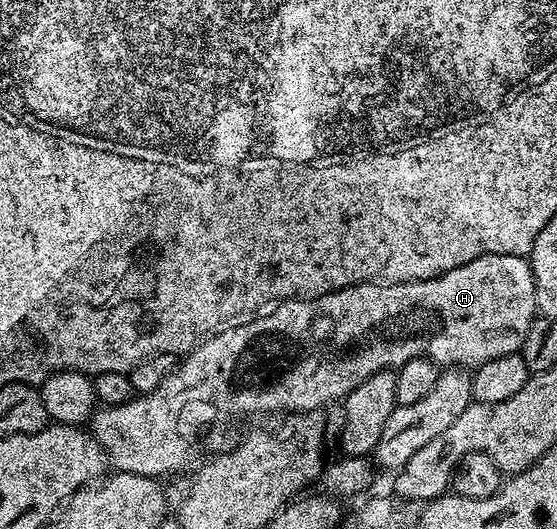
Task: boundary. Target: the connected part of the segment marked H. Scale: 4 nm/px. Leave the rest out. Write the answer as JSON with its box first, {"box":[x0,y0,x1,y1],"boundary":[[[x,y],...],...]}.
{"box":[90,253,537,478],"boundary":[[[487,253],[478,259],[470,259],[462,267],[454,267],[446,271],[441,277],[426,279],[425,281],[402,281],[399,283],[361,283],[347,285],[344,289],[336,289],[321,297],[306,297],[291,301],[279,302],[269,308],[263,315],[253,316],[243,323],[232,323],[227,327],[207,336],[191,353],[187,354],[176,365],[175,369],[160,378],[160,382],[148,393],[141,393],[131,401],[124,401],[121,405],[105,405],[97,408],[90,418],[90,432],[92,438],[104,450],[107,464],[117,473],[133,473],[143,477],[163,478],[163,473],[176,473],[184,469],[192,461],[196,448],[200,445],[200,432],[204,425],[216,425],[227,417],[264,417],[267,413],[279,415],[295,415],[323,410],[323,405],[331,401],[339,402],[358,387],[370,375],[383,369],[393,371],[405,365],[411,357],[427,357],[437,367],[475,367],[486,363],[490,359],[498,359],[502,355],[519,353],[524,348],[526,331],[530,331],[530,323],[537,317],[534,303],[534,275],[528,257],[519,257],[513,253]]]}

